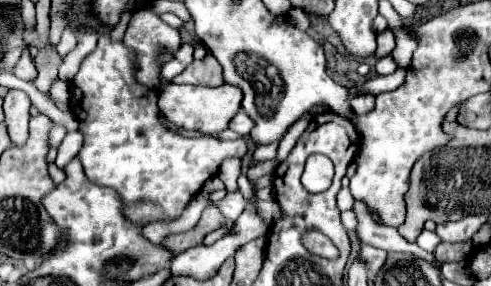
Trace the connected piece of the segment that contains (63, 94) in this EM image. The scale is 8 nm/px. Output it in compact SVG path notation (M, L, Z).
M54 82L52 84L52 90L50 90L50 95L54 101L59 103L69 104L72 97L72 90L70 90L70 84L68 82Z

